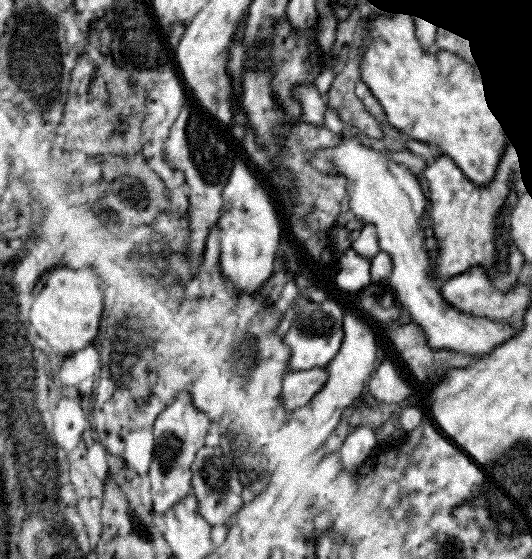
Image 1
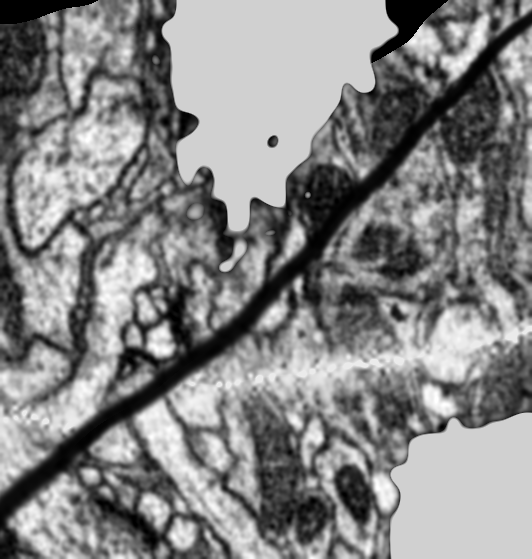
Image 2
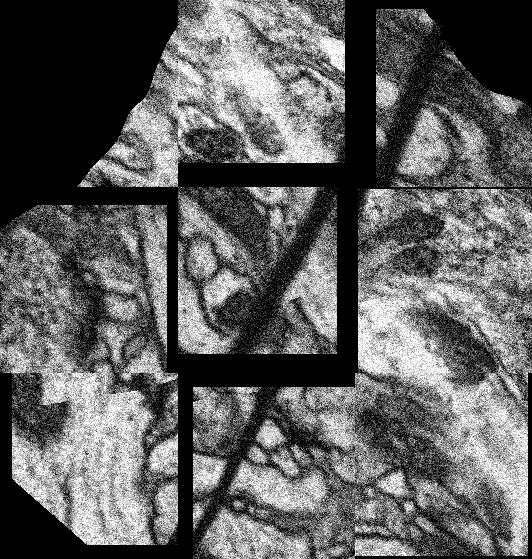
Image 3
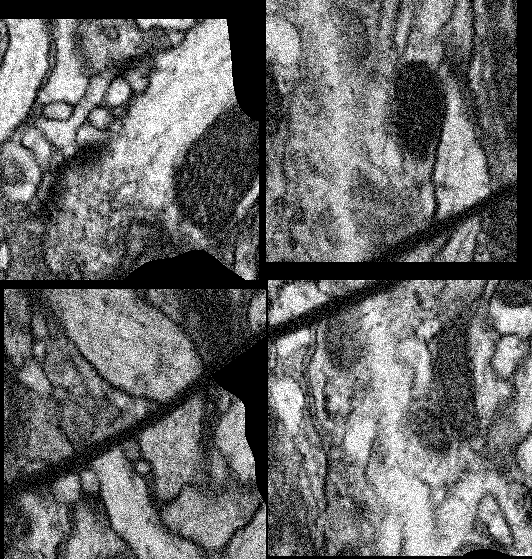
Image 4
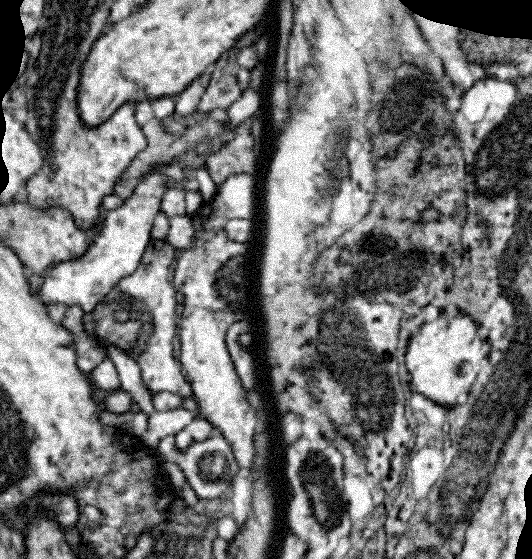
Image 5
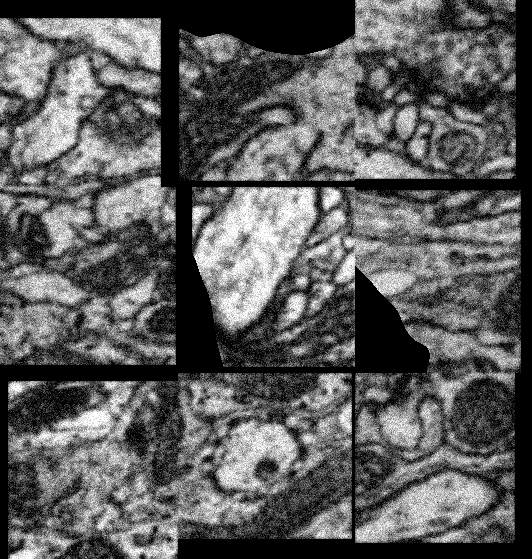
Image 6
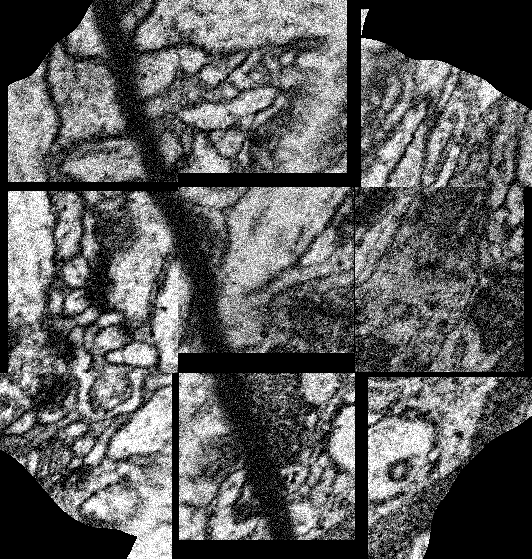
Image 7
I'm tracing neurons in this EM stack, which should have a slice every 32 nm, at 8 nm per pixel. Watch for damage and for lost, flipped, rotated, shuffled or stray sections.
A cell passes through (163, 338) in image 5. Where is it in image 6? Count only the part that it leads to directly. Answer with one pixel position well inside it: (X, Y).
(97, 151)

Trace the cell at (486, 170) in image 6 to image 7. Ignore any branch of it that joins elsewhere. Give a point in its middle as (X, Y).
(92, 458)

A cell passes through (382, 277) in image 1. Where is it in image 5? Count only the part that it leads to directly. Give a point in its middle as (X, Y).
(160, 224)

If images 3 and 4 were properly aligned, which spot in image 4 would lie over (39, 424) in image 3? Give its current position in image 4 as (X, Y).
(243, 128)

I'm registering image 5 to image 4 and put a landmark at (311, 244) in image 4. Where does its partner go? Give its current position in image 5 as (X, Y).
(431, 287)

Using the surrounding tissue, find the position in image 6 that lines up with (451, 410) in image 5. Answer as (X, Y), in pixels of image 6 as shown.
(305, 452)

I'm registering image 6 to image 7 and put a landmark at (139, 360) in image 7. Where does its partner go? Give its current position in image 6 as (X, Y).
(421, 151)

